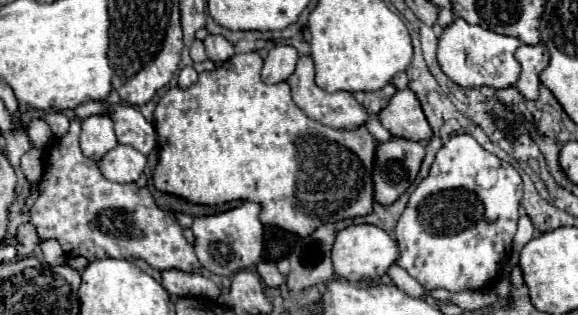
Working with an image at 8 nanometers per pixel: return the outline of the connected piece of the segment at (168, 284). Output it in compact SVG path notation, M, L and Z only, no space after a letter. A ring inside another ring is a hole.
M166 269L160 273L164 289L174 297L208 297L218 299L220 289L214 281L202 277L200 273L186 273L180 269Z

